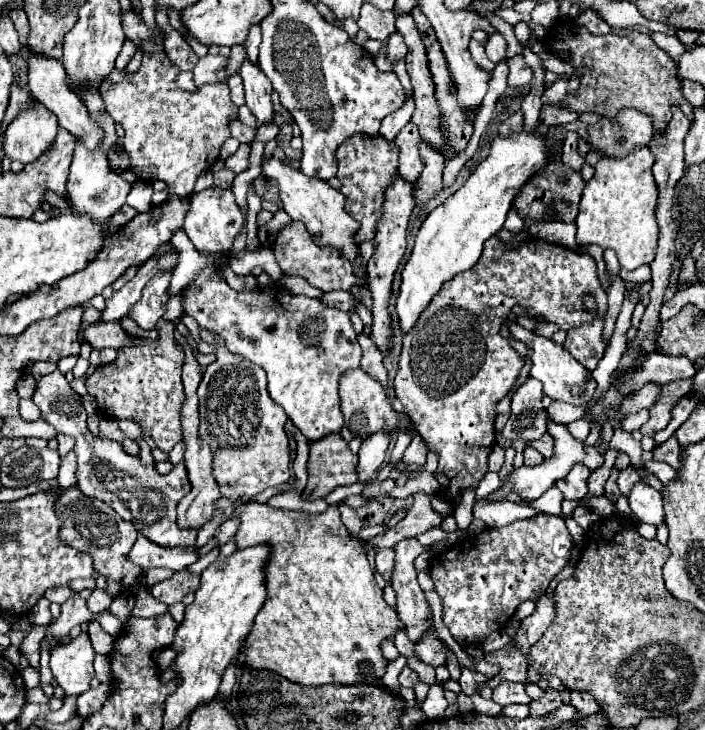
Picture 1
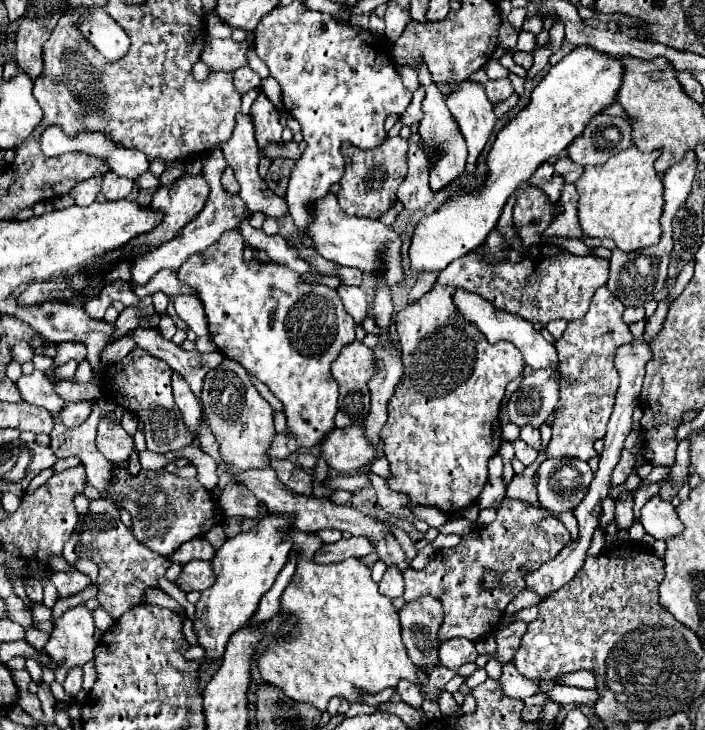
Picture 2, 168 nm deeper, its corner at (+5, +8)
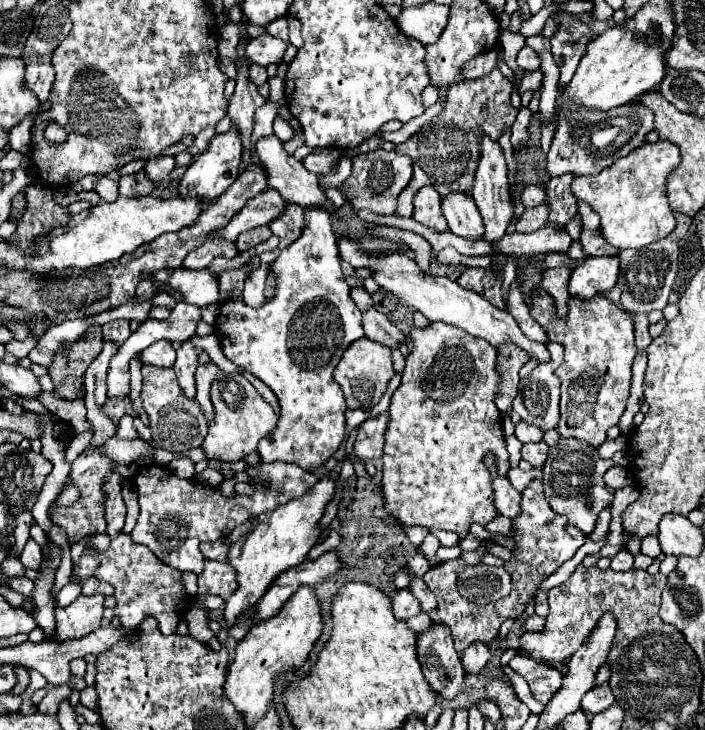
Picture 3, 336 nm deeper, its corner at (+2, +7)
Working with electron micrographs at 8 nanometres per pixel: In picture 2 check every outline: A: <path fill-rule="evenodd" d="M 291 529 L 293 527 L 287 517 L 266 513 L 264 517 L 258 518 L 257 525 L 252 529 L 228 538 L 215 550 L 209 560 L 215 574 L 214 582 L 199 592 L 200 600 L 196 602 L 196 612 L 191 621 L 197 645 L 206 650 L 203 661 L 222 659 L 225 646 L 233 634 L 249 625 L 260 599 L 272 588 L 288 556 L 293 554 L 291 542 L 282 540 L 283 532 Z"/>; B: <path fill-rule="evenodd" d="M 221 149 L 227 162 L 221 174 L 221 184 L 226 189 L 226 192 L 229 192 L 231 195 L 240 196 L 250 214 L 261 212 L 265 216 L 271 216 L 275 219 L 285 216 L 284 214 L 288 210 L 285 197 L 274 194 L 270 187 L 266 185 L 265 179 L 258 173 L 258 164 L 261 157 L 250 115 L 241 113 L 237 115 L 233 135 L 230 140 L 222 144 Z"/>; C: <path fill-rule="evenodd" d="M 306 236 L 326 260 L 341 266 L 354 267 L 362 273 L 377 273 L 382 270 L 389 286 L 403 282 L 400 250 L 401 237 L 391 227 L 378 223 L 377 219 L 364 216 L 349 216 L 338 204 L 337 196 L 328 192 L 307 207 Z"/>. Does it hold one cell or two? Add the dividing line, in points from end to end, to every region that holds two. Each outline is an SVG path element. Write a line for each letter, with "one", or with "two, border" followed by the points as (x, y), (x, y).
A: one
B: two, border (227, 165), (233, 171), (238, 184), (238, 194)
C: one

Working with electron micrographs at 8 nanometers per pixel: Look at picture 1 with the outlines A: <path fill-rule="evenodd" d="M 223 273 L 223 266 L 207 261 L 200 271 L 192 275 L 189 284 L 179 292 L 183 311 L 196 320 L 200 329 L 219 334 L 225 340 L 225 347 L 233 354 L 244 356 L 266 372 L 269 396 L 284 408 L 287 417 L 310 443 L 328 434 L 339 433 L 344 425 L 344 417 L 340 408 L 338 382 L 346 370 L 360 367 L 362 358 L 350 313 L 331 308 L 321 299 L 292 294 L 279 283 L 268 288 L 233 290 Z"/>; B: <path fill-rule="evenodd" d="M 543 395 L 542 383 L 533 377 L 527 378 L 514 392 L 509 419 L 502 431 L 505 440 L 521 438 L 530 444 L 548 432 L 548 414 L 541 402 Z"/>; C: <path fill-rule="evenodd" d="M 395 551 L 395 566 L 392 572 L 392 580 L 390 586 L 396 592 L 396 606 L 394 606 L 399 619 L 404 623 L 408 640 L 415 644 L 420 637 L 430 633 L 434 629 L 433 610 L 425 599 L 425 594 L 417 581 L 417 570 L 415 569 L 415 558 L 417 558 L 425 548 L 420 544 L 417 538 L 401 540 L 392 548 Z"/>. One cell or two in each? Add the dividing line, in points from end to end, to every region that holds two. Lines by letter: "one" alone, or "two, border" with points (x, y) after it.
A: one
B: one
C: one

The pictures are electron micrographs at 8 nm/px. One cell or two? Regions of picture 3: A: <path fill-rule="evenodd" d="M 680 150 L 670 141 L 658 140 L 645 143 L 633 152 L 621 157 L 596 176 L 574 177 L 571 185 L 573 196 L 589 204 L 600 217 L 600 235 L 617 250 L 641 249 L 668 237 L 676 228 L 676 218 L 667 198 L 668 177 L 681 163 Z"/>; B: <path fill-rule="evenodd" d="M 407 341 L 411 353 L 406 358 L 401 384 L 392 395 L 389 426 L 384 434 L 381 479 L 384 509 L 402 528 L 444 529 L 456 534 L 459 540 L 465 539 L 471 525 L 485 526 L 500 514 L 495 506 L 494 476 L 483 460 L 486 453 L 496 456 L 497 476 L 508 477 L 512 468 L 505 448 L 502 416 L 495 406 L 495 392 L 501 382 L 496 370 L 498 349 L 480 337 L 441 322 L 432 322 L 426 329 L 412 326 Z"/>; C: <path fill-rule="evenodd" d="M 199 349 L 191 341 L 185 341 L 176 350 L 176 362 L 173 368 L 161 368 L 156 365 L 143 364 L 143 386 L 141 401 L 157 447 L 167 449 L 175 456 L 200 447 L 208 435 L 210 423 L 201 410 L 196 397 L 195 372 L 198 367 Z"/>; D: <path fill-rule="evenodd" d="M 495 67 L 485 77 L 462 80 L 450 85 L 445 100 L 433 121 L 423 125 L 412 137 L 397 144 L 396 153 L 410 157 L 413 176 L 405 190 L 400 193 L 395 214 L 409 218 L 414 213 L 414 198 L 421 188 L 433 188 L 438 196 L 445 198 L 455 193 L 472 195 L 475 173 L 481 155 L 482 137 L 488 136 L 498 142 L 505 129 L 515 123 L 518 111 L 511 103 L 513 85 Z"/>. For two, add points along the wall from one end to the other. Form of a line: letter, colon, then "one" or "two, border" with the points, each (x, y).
A: one
B: one
C: two, border (172, 368), (180, 388), (187, 396), (193, 398)
D: one

